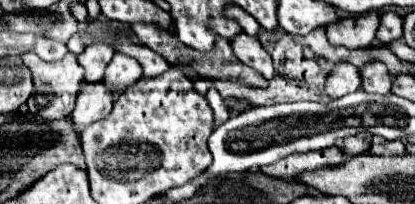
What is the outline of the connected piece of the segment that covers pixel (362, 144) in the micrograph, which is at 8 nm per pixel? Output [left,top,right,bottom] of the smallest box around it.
[343,134,371,154]

